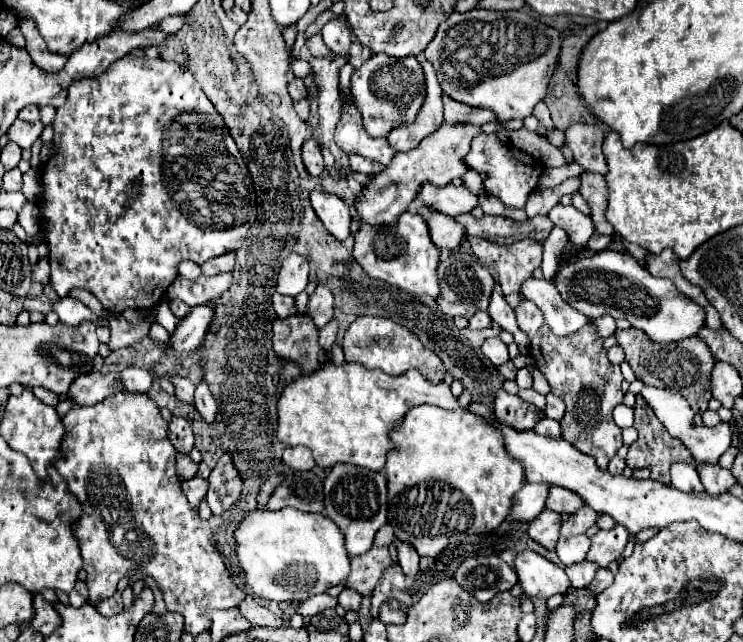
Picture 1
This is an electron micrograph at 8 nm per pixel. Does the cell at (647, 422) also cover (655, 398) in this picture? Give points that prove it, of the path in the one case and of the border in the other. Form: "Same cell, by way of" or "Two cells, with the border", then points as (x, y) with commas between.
Two cells, with the border (639, 396), (652, 408), (656, 418), (662, 422), (670, 436), (677, 438), (677, 441), (682, 442), (686, 446), (692, 455), (693, 463)

